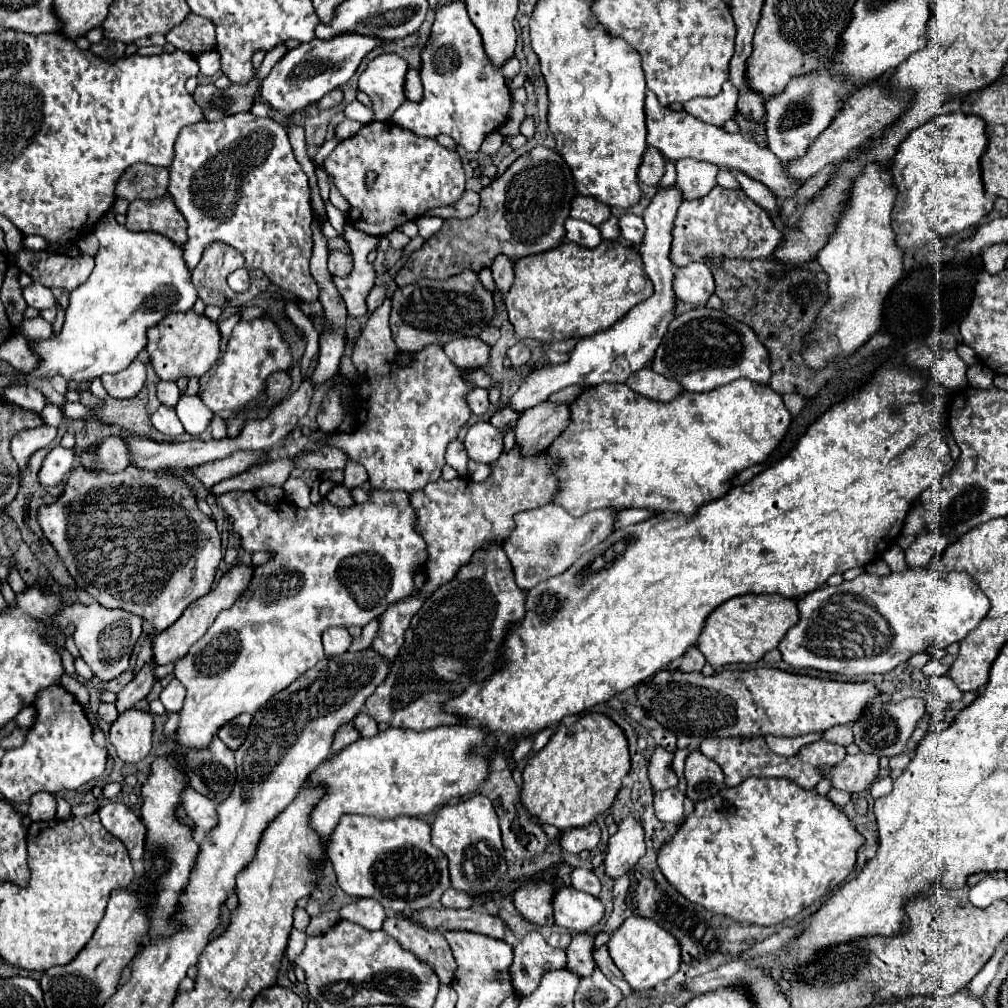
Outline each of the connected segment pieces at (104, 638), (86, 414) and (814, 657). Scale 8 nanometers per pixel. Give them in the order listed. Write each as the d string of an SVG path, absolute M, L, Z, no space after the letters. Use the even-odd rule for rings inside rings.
M92 602L88 606L68 604L60 610L56 620L62 626L66 626L68 622L76 626L74 642L82 654L82 660L90 666L90 670L94 672L94 676L100 682L114 680L128 668L130 654L132 654L138 638L142 636L142 624L144 624L142 618L138 618L126 610L108 610L108 608L100 606L98 602Z
M66 402L64 404L64 414L68 418L80 418L80 420L98 420L94 416L94 412L86 410L86 406L82 406L80 402Z
M908 568L906 572L892 572L888 576L864 572L850 582L842 582L840 586L822 586L800 598L800 620L782 638L778 650L782 652L784 662L794 668L818 668L846 676L884 674L930 646L948 648L950 644L960 642L980 624L988 608L988 598L978 590L976 582L972 582L968 574L938 574L926 568Z

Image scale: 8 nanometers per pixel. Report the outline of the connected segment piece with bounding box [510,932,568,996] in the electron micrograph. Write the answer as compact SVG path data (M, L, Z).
M538 932L528 934L520 944L514 946L514 962L510 966L514 990L520 996L532 994L538 988L544 972L566 966L566 960L564 948L548 946L544 936Z

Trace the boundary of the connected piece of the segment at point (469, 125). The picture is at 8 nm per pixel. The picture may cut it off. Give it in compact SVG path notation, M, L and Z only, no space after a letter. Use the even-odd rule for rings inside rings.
M464 2L444 4L442 8L436 10L432 34L422 50L420 76L424 82L424 98L420 102L410 102L410 100L402 102L402 106L392 114L392 120L394 120L394 124L404 126L406 130L412 130L418 136L434 138L438 134L446 134L464 150L478 152L484 138L506 124L510 108L512 108L512 96L510 96L506 80L514 78L518 72L520 72L520 62L514 56L508 62L504 62L502 66L494 66L490 62L490 58L486 56L484 46L482 46L482 36L478 34L476 26L470 22Z

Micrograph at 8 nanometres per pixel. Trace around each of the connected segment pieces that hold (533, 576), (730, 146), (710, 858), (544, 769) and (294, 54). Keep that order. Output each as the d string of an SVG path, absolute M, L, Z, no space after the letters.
M544 504L534 510L518 512L514 516L516 526L502 544L512 564L516 584L526 592L542 580L568 570L584 552L598 546L612 532L614 516L616 514L610 514L610 510L596 510L592 514L584 514L582 518L574 518L566 510L562 510L562 506L554 504Z
M646 92L646 142L648 146L654 146L656 150L660 150L660 154L668 160L682 160L682 158L694 158L694 160L702 160L702 162L710 162L716 164L722 170L730 170L730 172L744 172L746 176L750 176L752 180L762 182L764 186L768 186L774 194L778 194L778 198L790 198L798 186L794 186L794 182L790 178L786 178L786 170L784 164L768 150L758 146L756 142L748 140L744 134L728 134L726 130L706 124L694 116L690 116L688 112L680 110L674 112L668 106L660 104L654 92Z
M748 778L740 786L722 788L716 796L710 796L710 798L698 802L694 812L680 826L678 834L670 842L666 842L662 846L662 850L658 852L658 866L660 866L662 874L666 876L666 880L678 892L682 892L690 902L700 904L710 912L732 916L736 922L742 922L742 924L748 922L748 924L758 924L758 926L774 926L774 924L784 922L786 918L794 918L802 908L810 906L818 898L822 898L828 892L832 892L834 888L838 888L854 872L856 852L862 844L864 844L864 836L852 826L848 816L826 796L820 796L816 790L804 790L802 786L796 786L796 782L784 780L784 778Z
M590 712L580 716L570 726L560 724L554 736L550 738L550 742L528 760L528 766L522 772L524 788L522 788L520 800L528 810L528 814L532 814L532 818L552 824L558 830L588 826L590 822L596 820L596 816L610 810L612 802L616 800L616 794L622 788L622 778L628 774L630 766L632 764L630 764L628 740L622 728L618 728L618 724L614 724L614 720L610 720L606 714Z
M342 34L342 38L332 38L330 42L322 42L314 38L312 42L300 44L272 68L272 72L264 78L260 86L260 96L268 102L270 108L284 116L292 116L302 112L306 106L316 104L330 90L346 84L356 72L362 58L378 46L378 38L362 38L360 34Z

